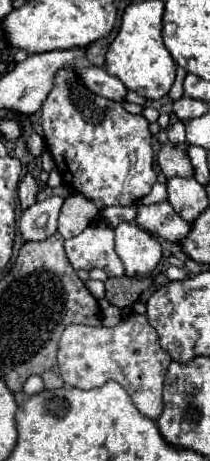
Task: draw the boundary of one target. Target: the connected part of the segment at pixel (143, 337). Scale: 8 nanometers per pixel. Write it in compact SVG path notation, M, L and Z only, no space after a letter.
M129 315L115 327L69 325L59 339L57 361L65 385L93 389L107 381L117 381L131 395L135 407L149 419L157 419L163 411L161 391L171 355L161 347L157 331L145 315Z

